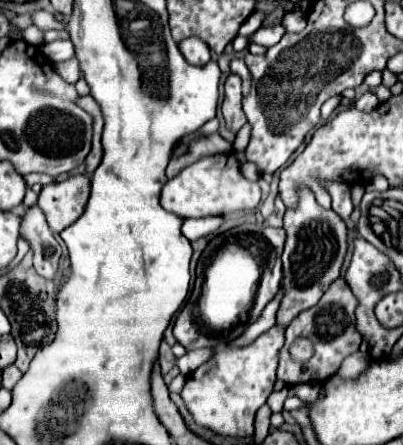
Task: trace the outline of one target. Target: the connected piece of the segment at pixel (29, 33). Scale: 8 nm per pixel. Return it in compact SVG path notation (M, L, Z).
M27 26L21 34L23 34L23 40L33 44L33 46L41 46L43 44L43 32L37 26Z

